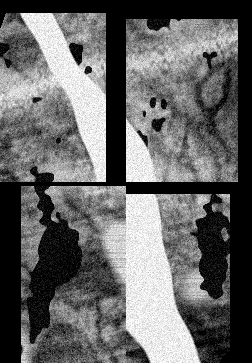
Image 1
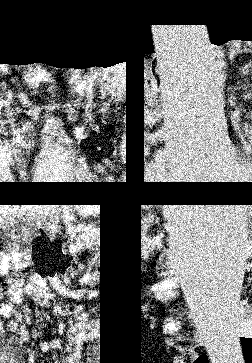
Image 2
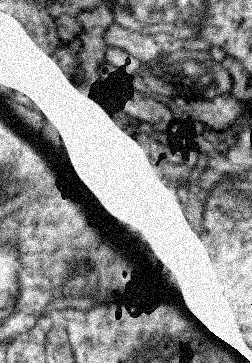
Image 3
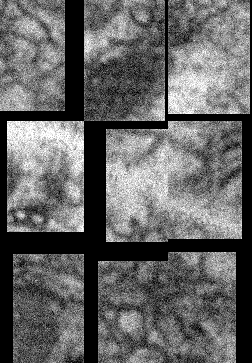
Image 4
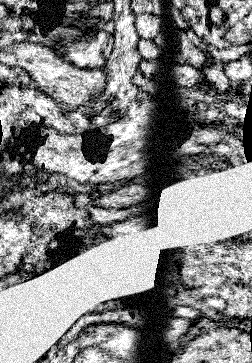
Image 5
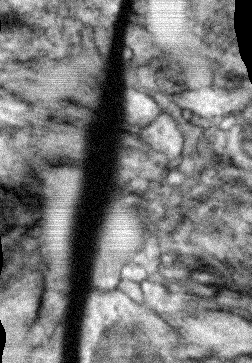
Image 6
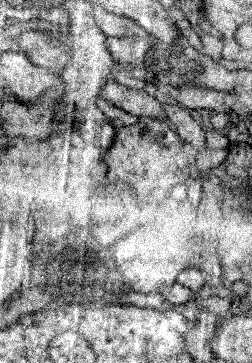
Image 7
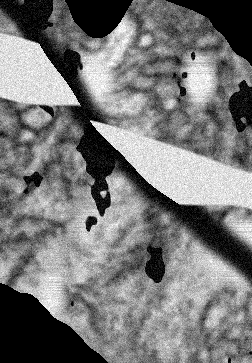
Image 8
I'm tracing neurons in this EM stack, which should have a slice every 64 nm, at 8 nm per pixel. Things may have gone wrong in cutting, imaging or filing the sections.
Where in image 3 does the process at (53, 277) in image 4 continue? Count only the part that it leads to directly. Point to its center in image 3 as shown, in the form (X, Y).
(140, 45)

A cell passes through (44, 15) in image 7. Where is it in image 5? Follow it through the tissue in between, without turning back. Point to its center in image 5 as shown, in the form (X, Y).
(107, 9)

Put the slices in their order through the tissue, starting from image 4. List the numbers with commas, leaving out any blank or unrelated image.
4, 2, 1, 8, 6, 3, 5, 7

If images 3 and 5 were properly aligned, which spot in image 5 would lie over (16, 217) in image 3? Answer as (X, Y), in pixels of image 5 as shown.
(21, 206)

